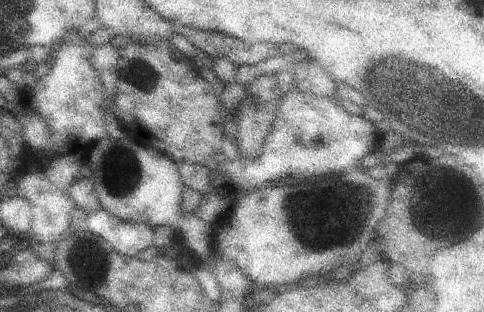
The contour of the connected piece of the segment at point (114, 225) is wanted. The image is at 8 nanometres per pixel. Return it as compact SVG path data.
M103 208L87 215L87 228L133 259L139 259L149 246L156 246L153 227L121 220Z

